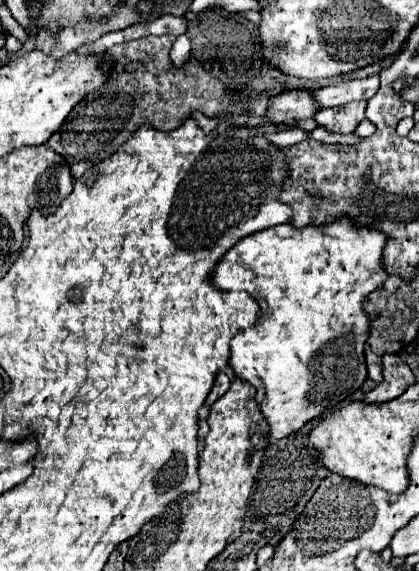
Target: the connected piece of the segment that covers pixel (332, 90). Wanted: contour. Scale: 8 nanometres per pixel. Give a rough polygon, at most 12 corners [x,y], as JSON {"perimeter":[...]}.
{"perimeter":[[379,77],[339,81],[313,91],[317,107],[369,101]]}

